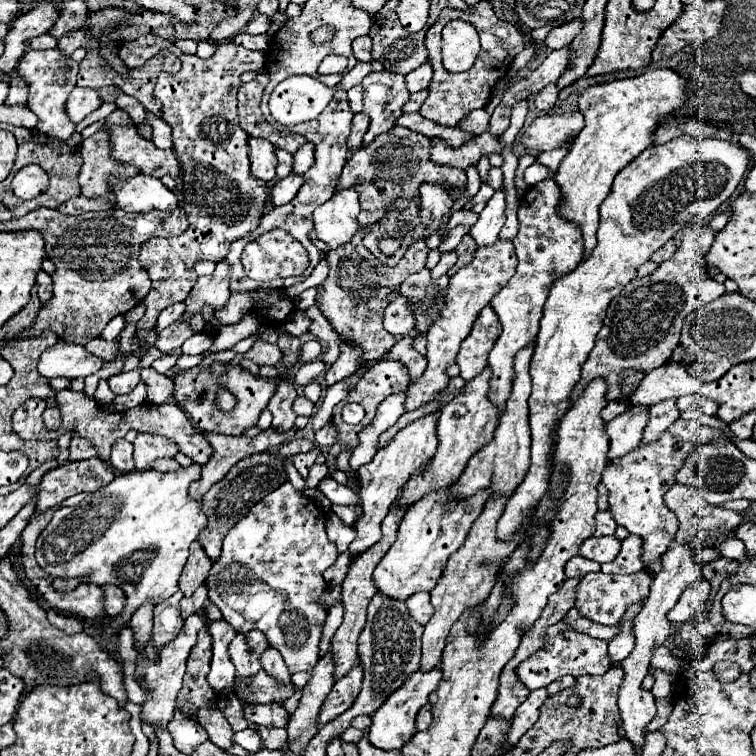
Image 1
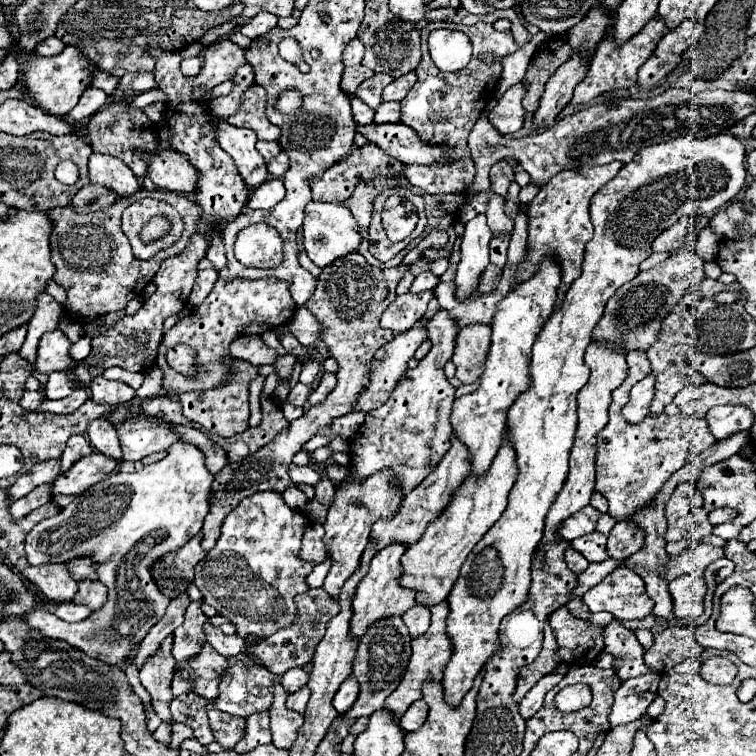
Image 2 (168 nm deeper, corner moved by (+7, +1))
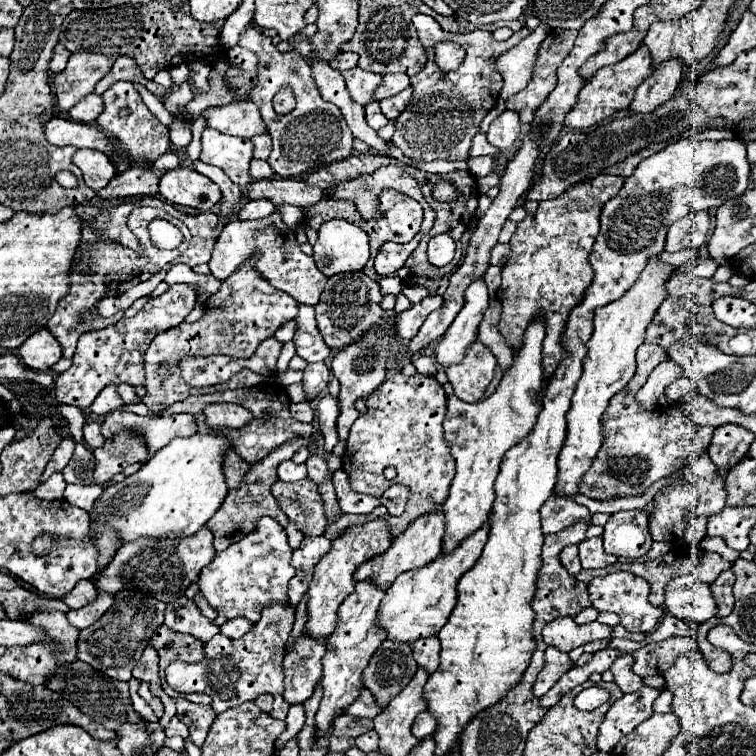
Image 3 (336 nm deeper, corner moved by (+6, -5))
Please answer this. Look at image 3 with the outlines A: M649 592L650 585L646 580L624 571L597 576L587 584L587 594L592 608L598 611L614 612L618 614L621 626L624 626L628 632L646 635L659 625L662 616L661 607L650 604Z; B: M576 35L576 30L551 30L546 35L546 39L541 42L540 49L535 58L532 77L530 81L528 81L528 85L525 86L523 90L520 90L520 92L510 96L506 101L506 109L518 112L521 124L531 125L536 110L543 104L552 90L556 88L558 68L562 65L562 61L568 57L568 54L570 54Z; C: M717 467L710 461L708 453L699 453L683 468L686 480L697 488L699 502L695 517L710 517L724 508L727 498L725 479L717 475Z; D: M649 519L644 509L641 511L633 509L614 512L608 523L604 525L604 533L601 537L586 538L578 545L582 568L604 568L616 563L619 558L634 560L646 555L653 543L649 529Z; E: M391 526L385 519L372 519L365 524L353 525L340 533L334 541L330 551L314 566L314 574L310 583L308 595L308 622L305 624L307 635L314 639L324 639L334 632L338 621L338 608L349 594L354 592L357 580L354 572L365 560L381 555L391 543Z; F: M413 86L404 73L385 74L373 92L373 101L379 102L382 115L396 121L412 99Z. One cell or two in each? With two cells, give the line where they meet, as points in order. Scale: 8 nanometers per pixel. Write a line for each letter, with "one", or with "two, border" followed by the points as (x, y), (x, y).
A: one
B: one
C: one
D: two, border (601, 536), (603, 549), (618, 558)
E: one
F: two, border (410, 85), (393, 95), (384, 97), (379, 102)

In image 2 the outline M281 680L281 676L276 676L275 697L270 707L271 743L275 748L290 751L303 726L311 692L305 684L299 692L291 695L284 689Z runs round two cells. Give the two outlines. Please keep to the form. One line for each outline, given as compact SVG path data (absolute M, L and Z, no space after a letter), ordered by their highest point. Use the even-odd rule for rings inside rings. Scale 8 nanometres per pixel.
M276 676L275 697L270 707L271 743L275 748L290 751L303 726L304 715L286 708L286 700L290 693L284 689L281 680L281 676Z
M307 684L303 686L299 692L295 692L295 694L290 694L286 700L286 708L288 710L294 710L301 715L304 715L304 712L307 708L307 702L309 702L310 698L310 690Z

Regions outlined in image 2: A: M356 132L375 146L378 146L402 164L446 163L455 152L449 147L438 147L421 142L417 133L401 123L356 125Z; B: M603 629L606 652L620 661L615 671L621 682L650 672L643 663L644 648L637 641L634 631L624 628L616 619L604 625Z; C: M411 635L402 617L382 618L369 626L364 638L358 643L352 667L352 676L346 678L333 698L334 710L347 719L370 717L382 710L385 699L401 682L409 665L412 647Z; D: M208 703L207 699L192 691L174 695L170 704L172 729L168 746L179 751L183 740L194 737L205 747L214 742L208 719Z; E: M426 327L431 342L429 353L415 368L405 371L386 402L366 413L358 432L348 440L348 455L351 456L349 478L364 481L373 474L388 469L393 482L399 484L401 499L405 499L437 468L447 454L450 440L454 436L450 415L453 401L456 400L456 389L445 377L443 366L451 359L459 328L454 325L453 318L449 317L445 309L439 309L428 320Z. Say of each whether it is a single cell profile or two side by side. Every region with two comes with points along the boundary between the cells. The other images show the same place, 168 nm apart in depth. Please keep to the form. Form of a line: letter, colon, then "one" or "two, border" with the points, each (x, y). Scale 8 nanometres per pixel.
A: one
B: one
C: two, border (352, 674), (358, 683), (358, 694), (350, 708), (341, 714)
D: two, border (172, 722), (185, 723), (192, 730), (194, 736)
E: one

